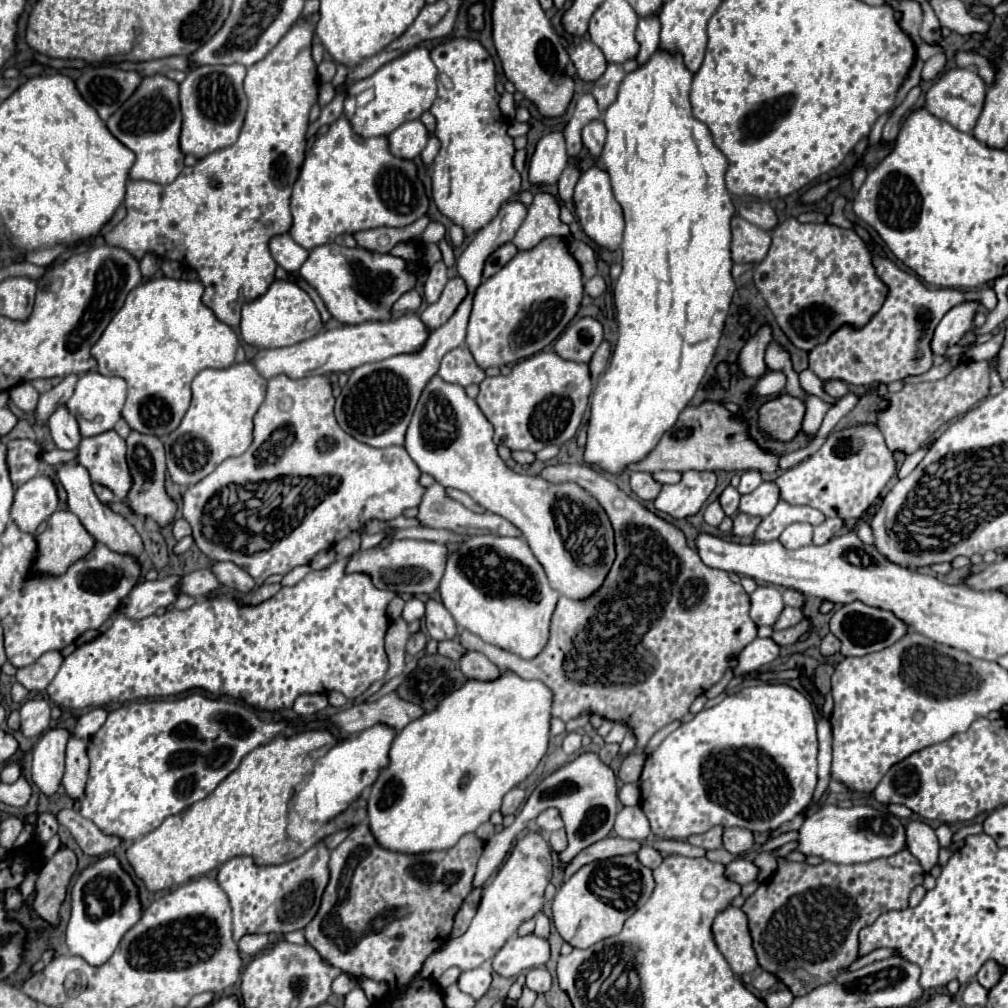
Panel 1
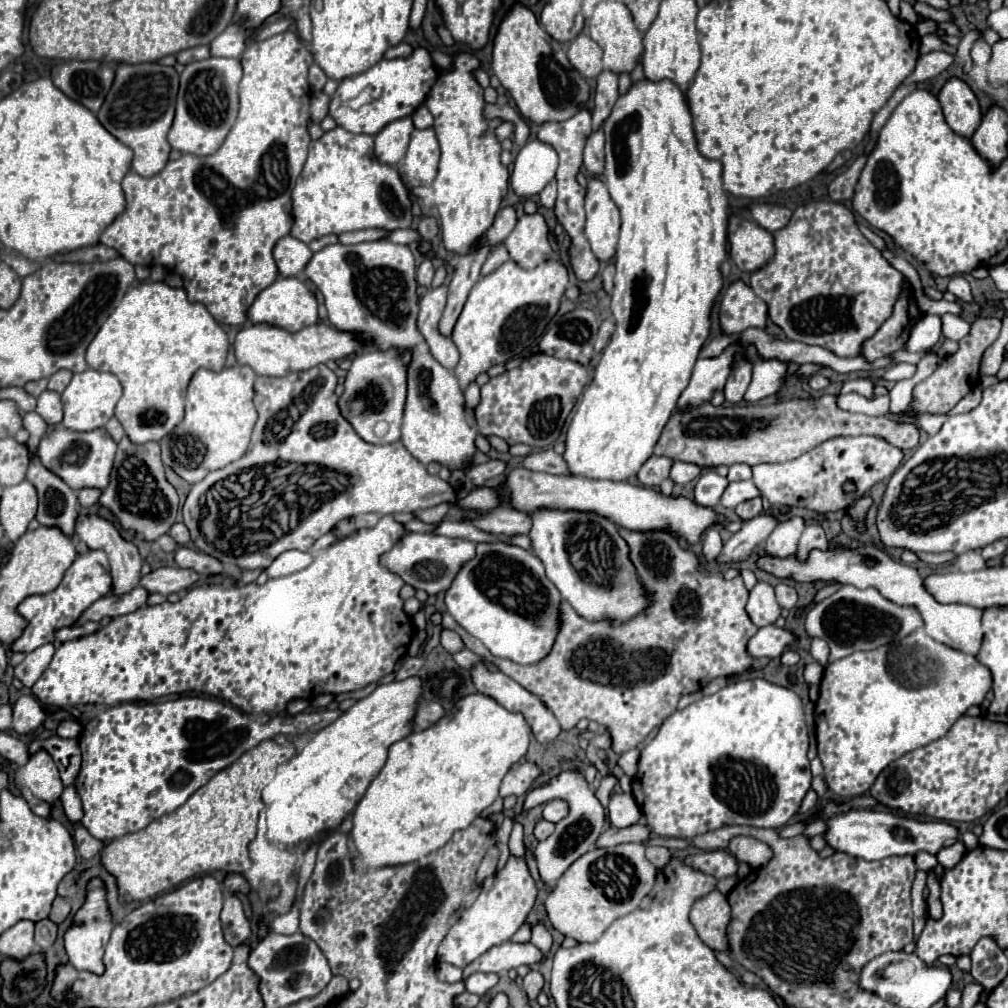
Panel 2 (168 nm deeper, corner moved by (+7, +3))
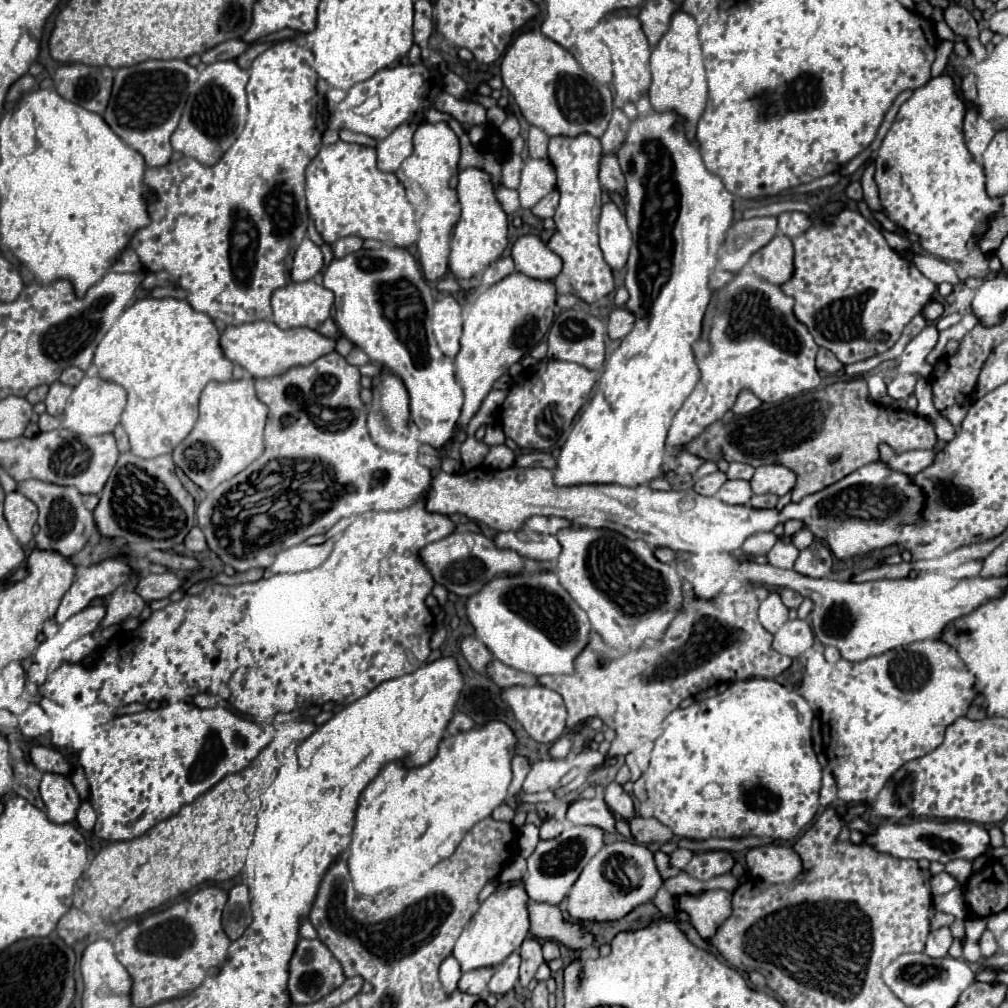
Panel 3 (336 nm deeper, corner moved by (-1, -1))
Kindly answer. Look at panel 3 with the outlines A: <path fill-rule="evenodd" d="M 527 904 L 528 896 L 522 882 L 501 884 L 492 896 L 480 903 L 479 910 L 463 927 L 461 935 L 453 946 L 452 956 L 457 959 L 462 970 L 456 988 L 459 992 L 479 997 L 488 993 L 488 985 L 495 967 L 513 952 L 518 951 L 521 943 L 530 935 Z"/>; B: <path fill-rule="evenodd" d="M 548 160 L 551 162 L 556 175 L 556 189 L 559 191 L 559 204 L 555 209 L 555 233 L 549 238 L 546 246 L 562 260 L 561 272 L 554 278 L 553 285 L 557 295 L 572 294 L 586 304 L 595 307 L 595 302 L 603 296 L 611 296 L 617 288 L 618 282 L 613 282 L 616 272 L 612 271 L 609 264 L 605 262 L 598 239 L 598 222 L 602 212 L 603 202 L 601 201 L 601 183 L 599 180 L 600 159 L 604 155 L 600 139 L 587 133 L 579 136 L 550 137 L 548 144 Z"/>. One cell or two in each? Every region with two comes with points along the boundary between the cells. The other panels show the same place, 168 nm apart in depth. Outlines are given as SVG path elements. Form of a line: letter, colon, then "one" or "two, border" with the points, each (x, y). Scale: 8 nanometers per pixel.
A: two, border (494, 967), (476, 967), (462, 973)
B: one

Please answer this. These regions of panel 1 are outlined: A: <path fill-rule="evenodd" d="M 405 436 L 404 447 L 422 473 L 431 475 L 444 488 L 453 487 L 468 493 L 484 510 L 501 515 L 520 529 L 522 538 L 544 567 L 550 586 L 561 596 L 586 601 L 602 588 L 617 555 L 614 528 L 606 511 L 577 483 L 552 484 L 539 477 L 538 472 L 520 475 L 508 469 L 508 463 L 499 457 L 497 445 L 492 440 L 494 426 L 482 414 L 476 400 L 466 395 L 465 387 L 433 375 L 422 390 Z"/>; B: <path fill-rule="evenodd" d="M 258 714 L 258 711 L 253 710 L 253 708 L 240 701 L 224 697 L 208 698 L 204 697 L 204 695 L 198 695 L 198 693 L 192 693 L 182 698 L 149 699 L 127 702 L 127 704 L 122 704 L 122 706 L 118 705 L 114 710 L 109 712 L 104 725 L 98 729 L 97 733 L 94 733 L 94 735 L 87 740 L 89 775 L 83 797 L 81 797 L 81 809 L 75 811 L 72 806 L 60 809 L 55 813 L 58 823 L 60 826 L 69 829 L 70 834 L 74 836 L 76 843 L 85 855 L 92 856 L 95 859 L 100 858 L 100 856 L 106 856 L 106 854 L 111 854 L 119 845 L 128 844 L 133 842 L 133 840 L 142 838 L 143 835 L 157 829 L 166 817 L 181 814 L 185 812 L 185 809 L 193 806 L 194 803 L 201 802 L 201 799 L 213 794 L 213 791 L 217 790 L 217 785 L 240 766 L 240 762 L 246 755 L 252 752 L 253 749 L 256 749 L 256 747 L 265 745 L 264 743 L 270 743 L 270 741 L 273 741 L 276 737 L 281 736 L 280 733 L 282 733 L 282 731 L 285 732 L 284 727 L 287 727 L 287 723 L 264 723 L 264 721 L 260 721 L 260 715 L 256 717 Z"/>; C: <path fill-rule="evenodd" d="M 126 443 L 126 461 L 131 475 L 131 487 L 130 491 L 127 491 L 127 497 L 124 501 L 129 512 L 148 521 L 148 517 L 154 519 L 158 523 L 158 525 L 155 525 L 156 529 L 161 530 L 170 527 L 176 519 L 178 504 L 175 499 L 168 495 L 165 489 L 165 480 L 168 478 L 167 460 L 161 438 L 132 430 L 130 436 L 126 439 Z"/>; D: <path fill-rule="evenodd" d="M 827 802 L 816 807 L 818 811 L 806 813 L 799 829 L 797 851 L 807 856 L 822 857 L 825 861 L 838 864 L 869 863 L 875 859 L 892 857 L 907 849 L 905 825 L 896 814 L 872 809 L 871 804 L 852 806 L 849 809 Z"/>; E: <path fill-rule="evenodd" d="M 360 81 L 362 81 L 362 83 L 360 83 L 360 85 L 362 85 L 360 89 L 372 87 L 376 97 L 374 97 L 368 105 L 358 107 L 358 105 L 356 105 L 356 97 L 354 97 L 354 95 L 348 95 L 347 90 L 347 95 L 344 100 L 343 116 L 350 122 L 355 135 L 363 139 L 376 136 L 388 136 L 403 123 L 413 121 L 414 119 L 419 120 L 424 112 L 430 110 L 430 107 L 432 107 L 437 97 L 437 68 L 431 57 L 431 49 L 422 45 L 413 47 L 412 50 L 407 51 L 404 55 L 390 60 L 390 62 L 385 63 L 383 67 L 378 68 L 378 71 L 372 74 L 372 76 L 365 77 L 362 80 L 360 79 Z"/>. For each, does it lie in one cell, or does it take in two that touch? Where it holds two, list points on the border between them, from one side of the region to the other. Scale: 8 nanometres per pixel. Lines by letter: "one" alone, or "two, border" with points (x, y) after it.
A: one
B: two, border (78, 812), (85, 816), (103, 834), (114, 835), (122, 843)
C: one
D: one
E: one

